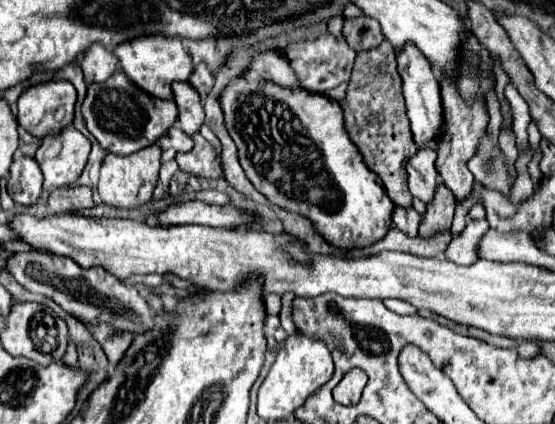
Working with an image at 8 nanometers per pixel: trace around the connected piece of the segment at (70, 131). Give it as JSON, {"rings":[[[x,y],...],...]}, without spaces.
{"rings":[[[74,125],[46,135],[34,155],[44,173],[44,191],[76,183],[88,161],[88,153],[90,141]]]}

